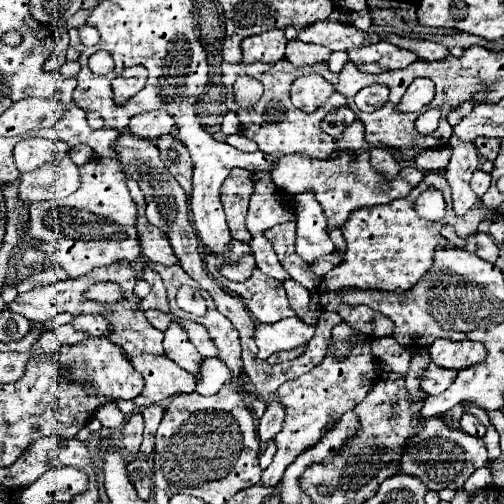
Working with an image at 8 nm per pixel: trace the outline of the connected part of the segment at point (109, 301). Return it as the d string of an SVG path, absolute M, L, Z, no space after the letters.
M96 282L96 284L90 284L84 290L84 298L94 300L96 304L114 306L114 304L124 302L126 300L126 294L120 288L120 284L116 284L116 282Z

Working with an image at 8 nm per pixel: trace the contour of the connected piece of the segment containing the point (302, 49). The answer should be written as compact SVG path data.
M290 40L286 44L285 58L288 58L294 67L301 68L321 62L327 63L330 54L331 51L326 47L300 40Z

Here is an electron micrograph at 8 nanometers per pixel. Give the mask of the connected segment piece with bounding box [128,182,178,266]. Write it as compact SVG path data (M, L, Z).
M130 182L128 190L130 190L132 200L138 204L138 222L136 222L136 228L138 228L138 234L140 234L140 246L142 246L144 256L150 262L156 262L156 264L174 266L178 262L178 258L172 252L168 236L164 232L160 232L160 228L152 226L148 222L148 218L146 218L146 200L144 200L144 194L142 194L140 186L136 186L136 182Z

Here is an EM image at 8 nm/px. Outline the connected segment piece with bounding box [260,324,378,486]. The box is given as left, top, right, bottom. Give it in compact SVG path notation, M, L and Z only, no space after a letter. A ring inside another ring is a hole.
M340 324L332 330L332 344L328 348L328 354L318 366L314 366L310 372L302 374L296 380L284 382L276 390L276 394L266 400L266 402L272 402L274 398L278 398L286 406L286 418L284 418L282 430L274 438L278 450L274 454L272 464L262 472L260 484L276 486L282 480L288 464L292 464L298 454L302 454L306 448L314 446L322 438L324 426L328 426L328 422L340 420L346 410L352 410L356 404L360 404L364 396L368 394L368 390L372 390L372 386L378 382L378 372L374 364L376 358L370 352L370 344L358 342L350 350L350 354L346 354L344 358L336 358L334 346L338 340L352 340L352 328L348 324Z

